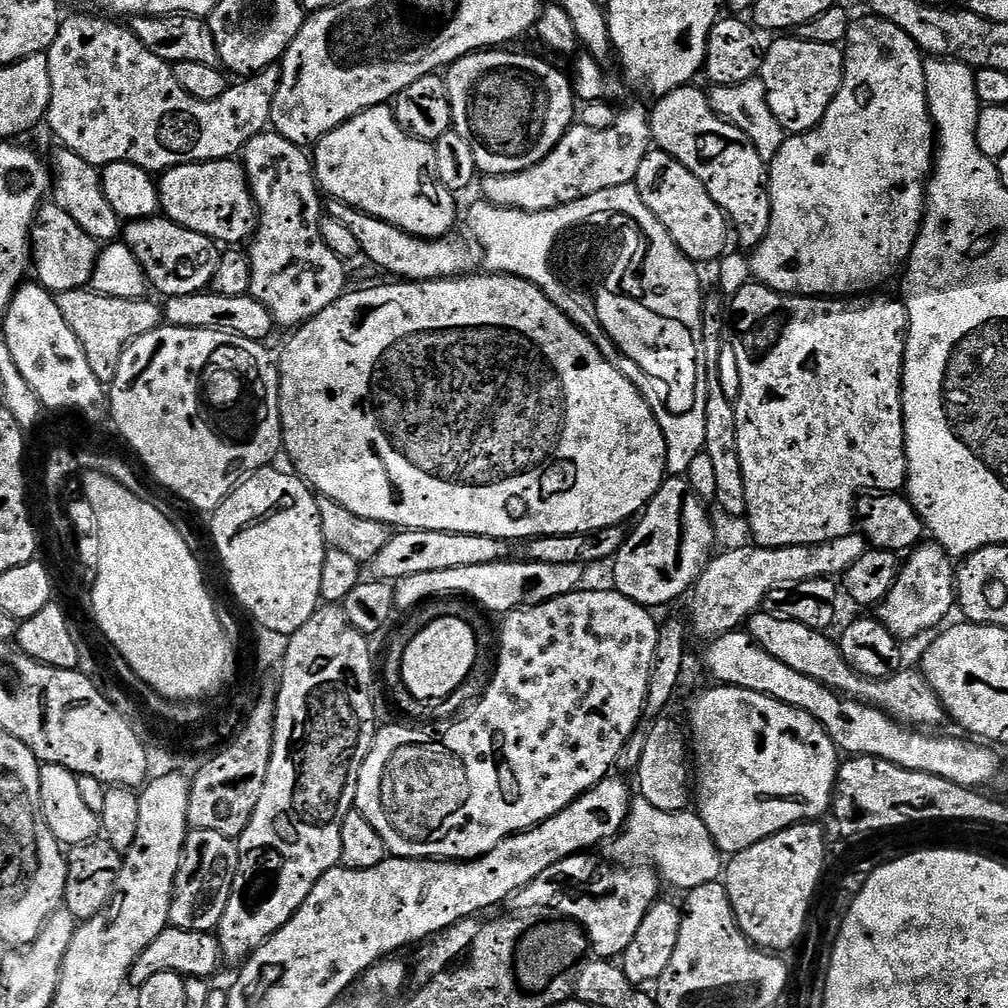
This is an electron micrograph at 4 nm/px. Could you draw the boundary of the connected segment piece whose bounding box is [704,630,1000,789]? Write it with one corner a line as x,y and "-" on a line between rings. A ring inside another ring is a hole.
735,630
717,636
707,646
709,648
704,656
704,664
708,667
709,674
716,679
713,681
734,688
749,688
810,714
825,728
828,737
836,743
841,753
882,758
906,770
934,774
938,778
958,782
958,786
974,789
988,786
984,784
990,783
1000,772
1000,760
991,752
991,747
973,742
971,739
955,740
952,736
936,736
940,734
917,730
915,727
900,723
872,704
831,692
829,688
822,686
822,682
814,682
814,678
806,678
806,674
790,670
786,662
770,658
770,654
766,654
766,650
762,650
762,646
756,643
755,638
747,631

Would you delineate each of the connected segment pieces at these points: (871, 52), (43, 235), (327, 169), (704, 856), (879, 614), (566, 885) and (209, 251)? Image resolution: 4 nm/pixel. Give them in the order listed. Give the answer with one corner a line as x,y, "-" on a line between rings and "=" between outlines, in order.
864,14
861,20
853,19
848,25
848,38
844,48
844,77
842,86
830,102
830,110
817,128
787,137
777,156
770,161
768,187
772,193
772,222
768,236
751,253
748,268
755,279
767,288
789,296
818,296
821,298
851,298
857,294
876,290
883,280
888,280
912,254
912,248
920,237
926,207
926,185
932,175
938,151
938,133
932,122
932,110
928,107
928,87
924,73
925,57
906,30
898,30
894,22
886,22
880,16
=
48,202
41,207
36,222
32,226
32,254
34,257
34,272
37,272
39,283
49,292
59,294
88,288
92,283
92,275
96,269
96,259
101,249
98,241
90,238
70,214
55,202
=
379,104
370,110
359,112
316,143
314,171
321,189
331,199
341,200
351,208
390,222
412,236
421,236
423,240
439,240
455,229
452,227
456,224
457,197
438,178
435,147
429,141
420,140
407,132
396,121
396,113
388,104
=
633,799
628,821
624,824
624,831
615,837
615,844
621,861
632,862
637,856
640,859
637,861
647,862
655,869
663,883
665,880
681,890
706,886
706,882
720,880
722,876
722,853
700,815
692,810
667,813
655,809
644,799
=
921,543
911,549
907,559
903,561
900,577
894,582
890,594
880,601
874,612
875,619
884,624
886,630
890,630
890,634
901,642
912,640
915,636
930,631
931,628
939,629
945,623
943,620
947,618
948,611
957,603
957,569
954,567
953,557
949,556
939,544
=
596,854
571,856
550,866
550,870
542,870
534,882
516,893
514,903
520,908
545,908
545,913
576,921
587,932
591,951
597,957
619,958
638,934
642,918
657,903
658,876
648,866
607,864
592,855
=
149,218
125,223
122,240
138,258
151,287
155,291
157,288
161,297
189,296
205,291
215,281
222,252
217,241
209,236
186,230
181,224
167,218

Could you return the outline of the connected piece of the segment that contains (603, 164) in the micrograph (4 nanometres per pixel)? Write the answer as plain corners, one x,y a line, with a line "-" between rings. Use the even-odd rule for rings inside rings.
628,108
616,117
610,130
590,130
590,126
576,122
568,129
568,133
560,139
558,146
542,158
534,166
514,174
485,175
483,199
499,208
513,208
519,212
549,212
555,208
565,208
570,202
578,202
582,198
590,198
590,194
598,194
600,190
610,190
613,186
633,183
638,174
638,166
648,157
652,142
652,125
650,116
640,108

